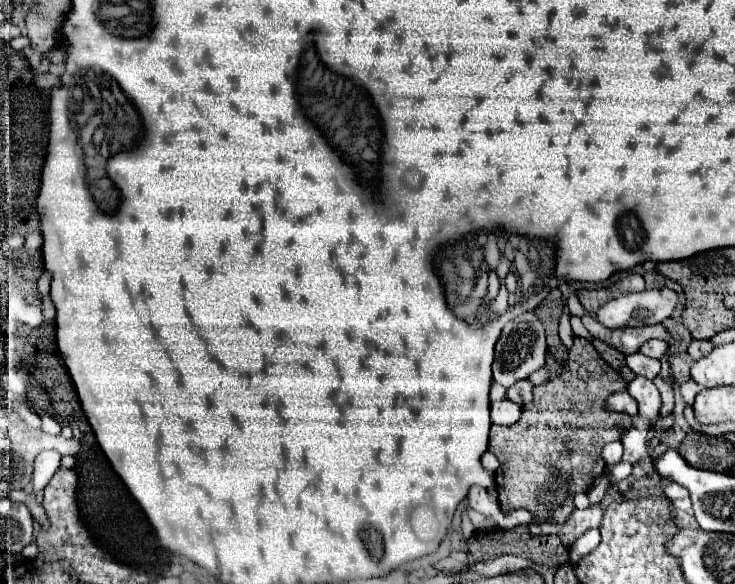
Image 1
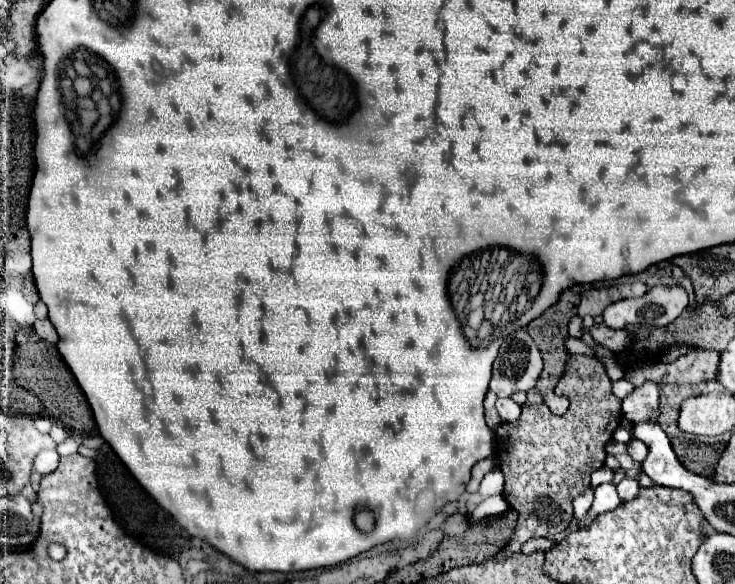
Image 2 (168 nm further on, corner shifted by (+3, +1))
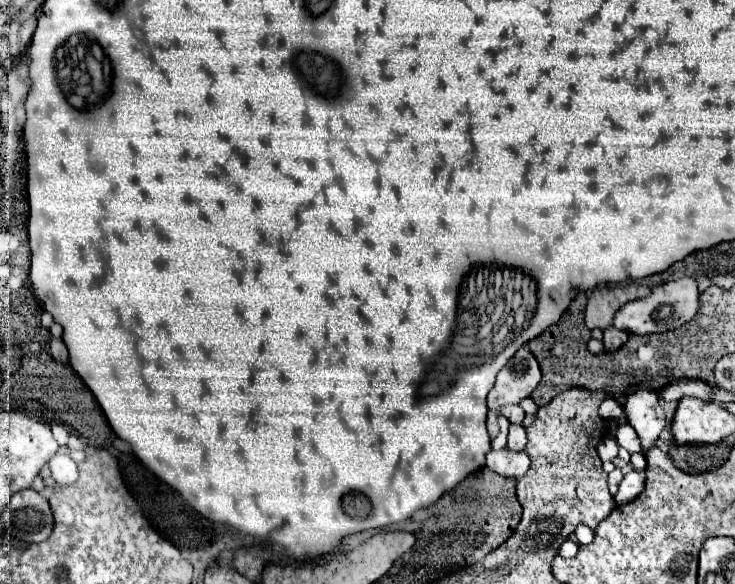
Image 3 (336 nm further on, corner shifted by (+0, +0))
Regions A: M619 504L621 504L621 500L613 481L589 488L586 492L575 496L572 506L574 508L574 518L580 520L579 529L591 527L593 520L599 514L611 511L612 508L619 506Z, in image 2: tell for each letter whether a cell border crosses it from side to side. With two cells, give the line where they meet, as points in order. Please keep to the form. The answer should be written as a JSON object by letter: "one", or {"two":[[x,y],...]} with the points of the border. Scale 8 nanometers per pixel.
{"A":{"two":[[594,487],[593,501],[581,520]]}}

